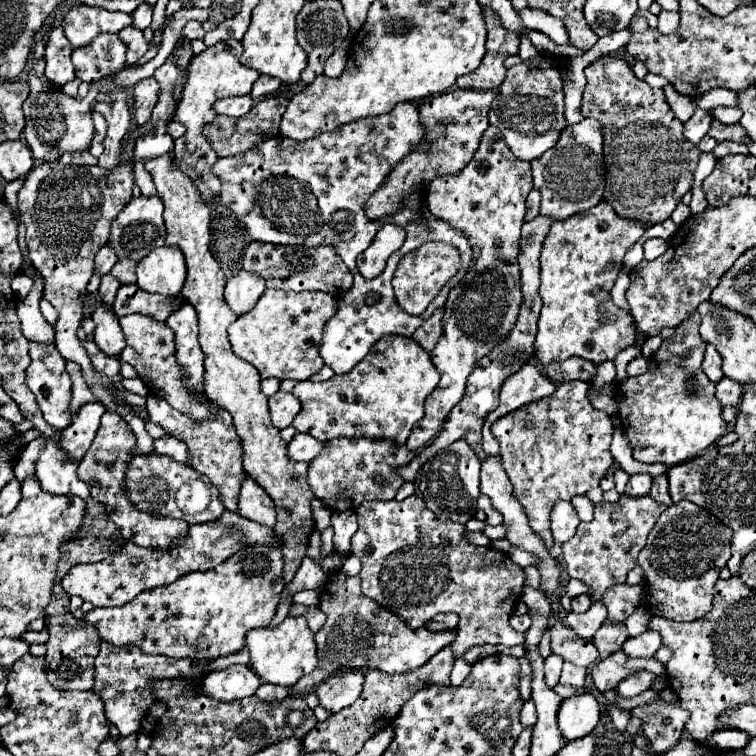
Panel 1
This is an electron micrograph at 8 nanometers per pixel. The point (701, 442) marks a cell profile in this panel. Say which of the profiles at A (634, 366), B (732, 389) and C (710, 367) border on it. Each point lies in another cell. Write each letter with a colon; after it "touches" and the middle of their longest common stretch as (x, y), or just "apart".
A: touches (641, 373)
B: touches (716, 397)
C: touches (704, 371)

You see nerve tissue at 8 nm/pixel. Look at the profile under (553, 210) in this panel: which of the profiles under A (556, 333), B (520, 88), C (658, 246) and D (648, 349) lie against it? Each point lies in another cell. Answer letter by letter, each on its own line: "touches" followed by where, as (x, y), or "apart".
A: touches (580, 211)
B: touches (552, 146)
C: apart
D: apart

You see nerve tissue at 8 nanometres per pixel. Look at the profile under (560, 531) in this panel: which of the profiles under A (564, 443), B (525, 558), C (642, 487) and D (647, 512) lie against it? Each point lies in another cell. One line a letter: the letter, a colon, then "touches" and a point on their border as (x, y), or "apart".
A: touches (549, 516)
B: apart
C: apart
D: touches (574, 533)

